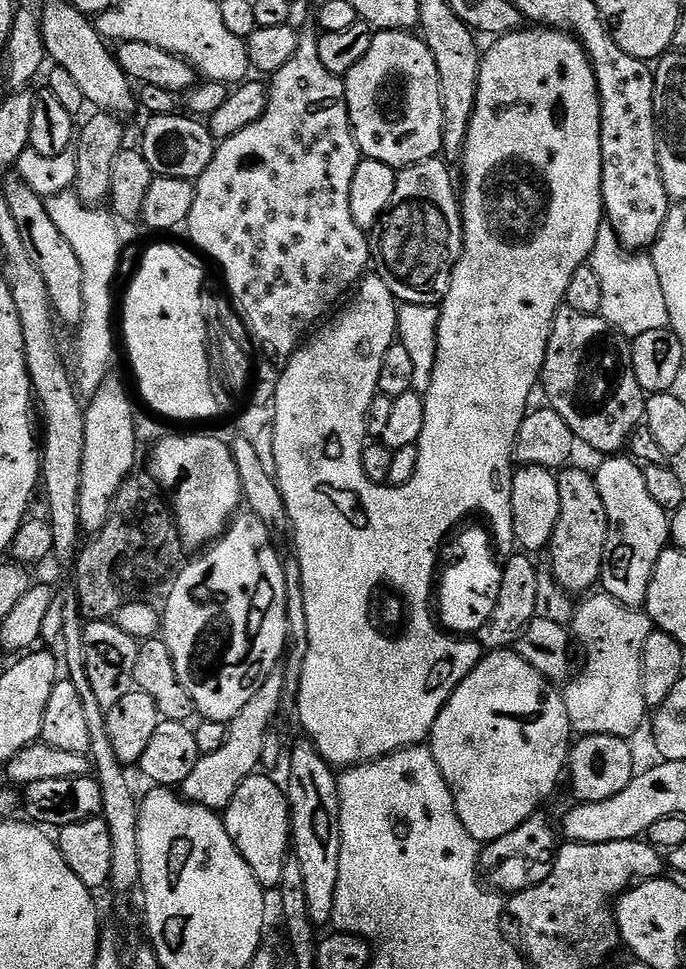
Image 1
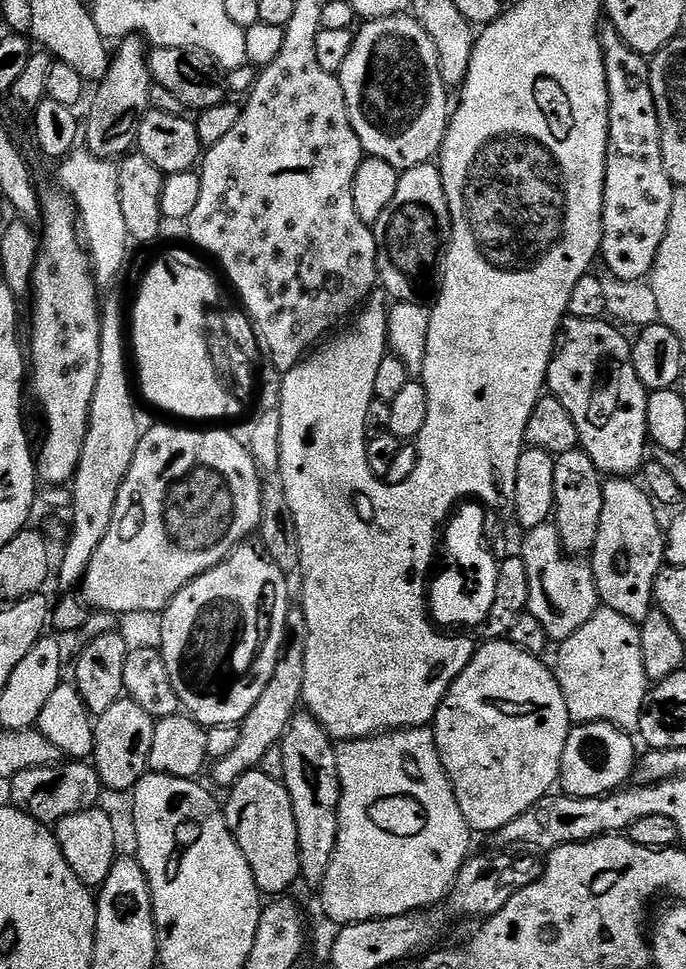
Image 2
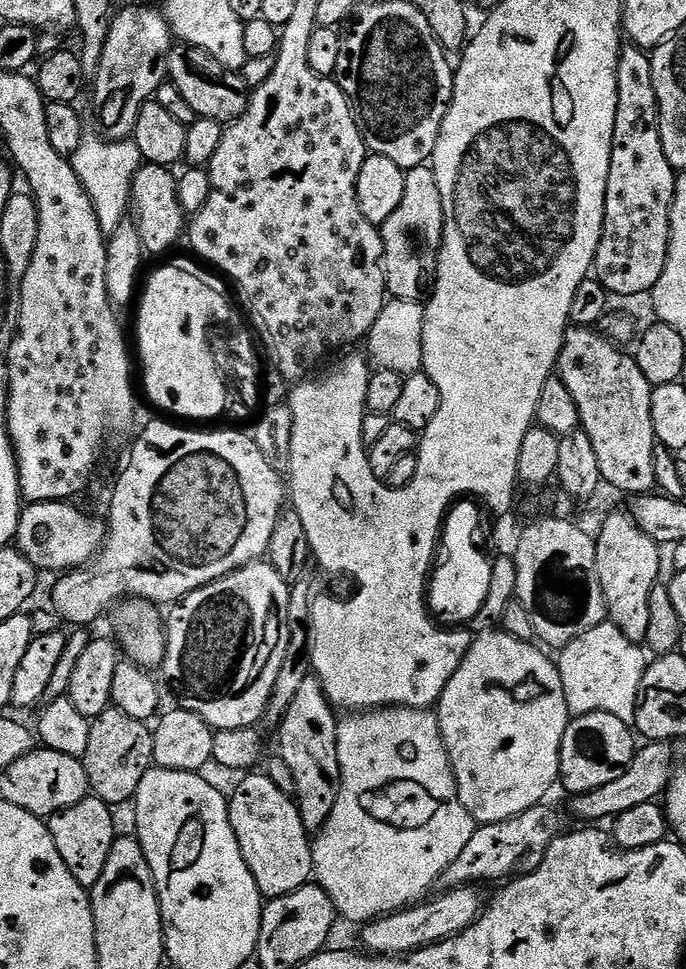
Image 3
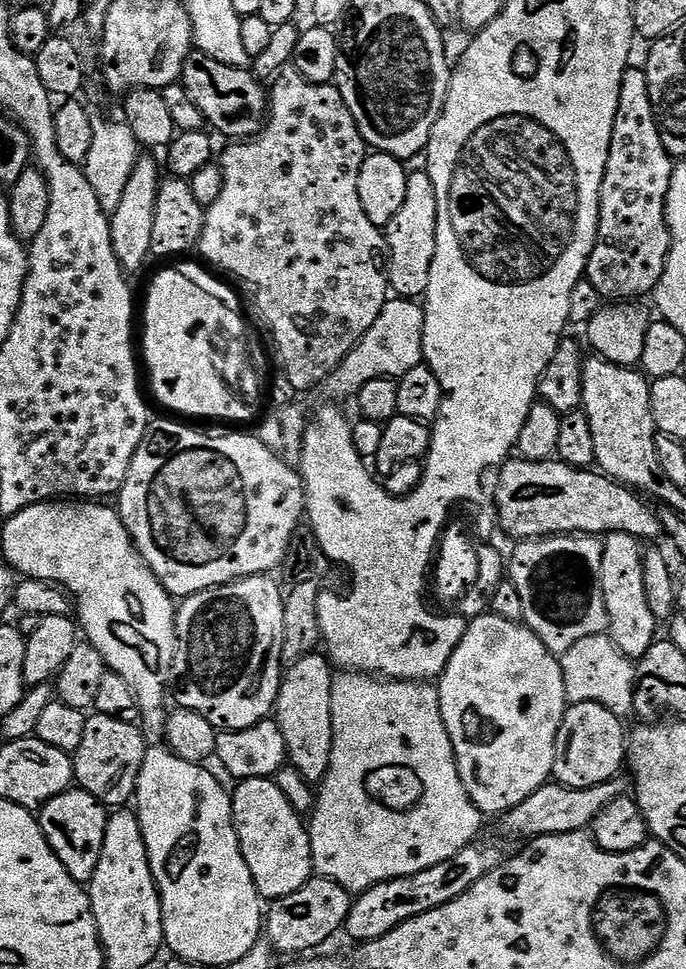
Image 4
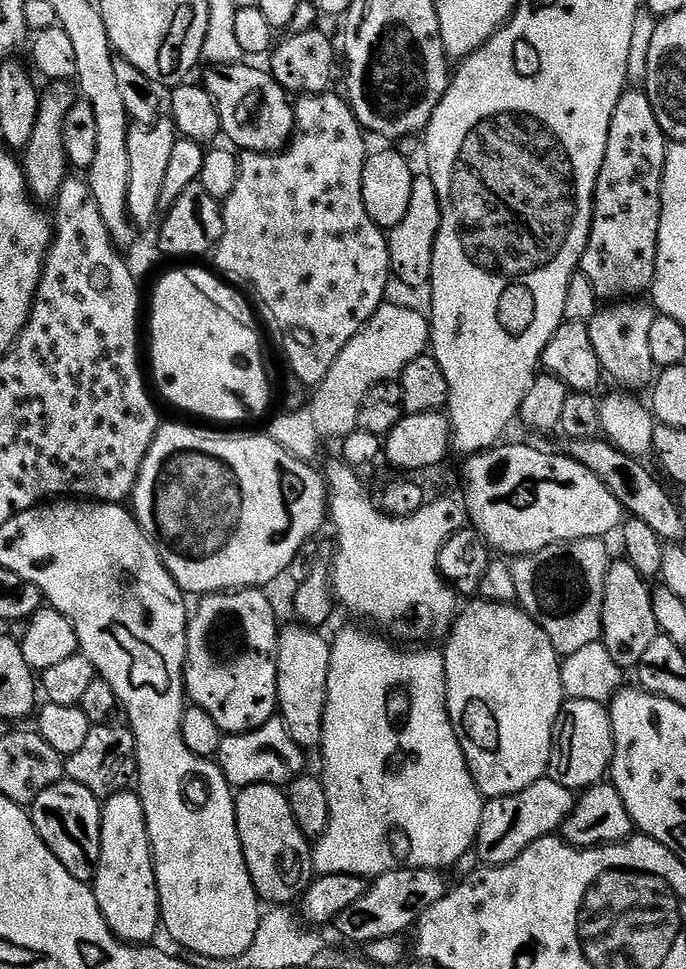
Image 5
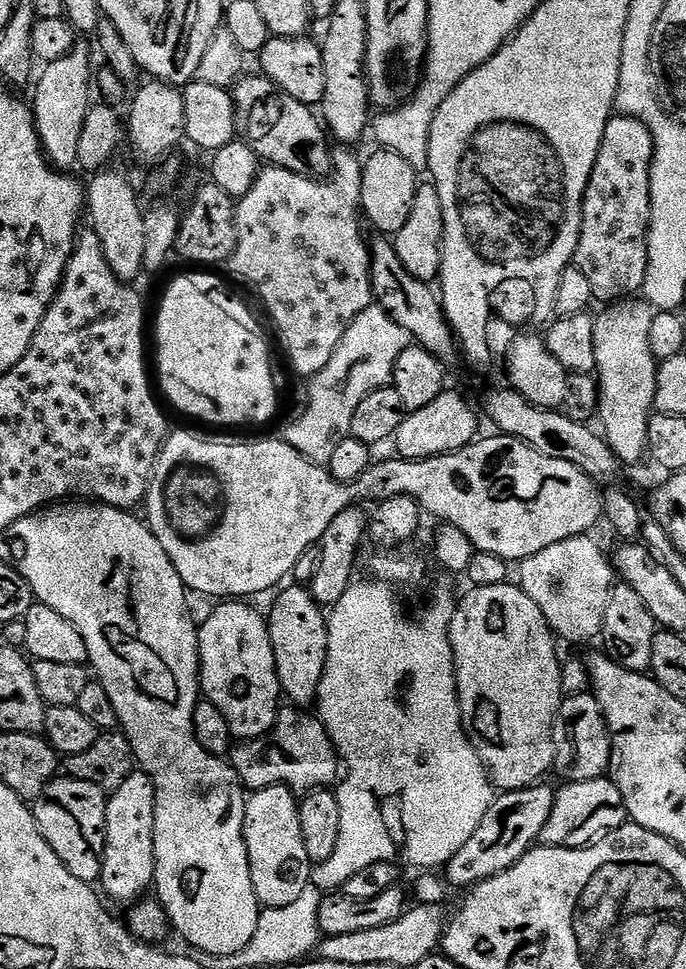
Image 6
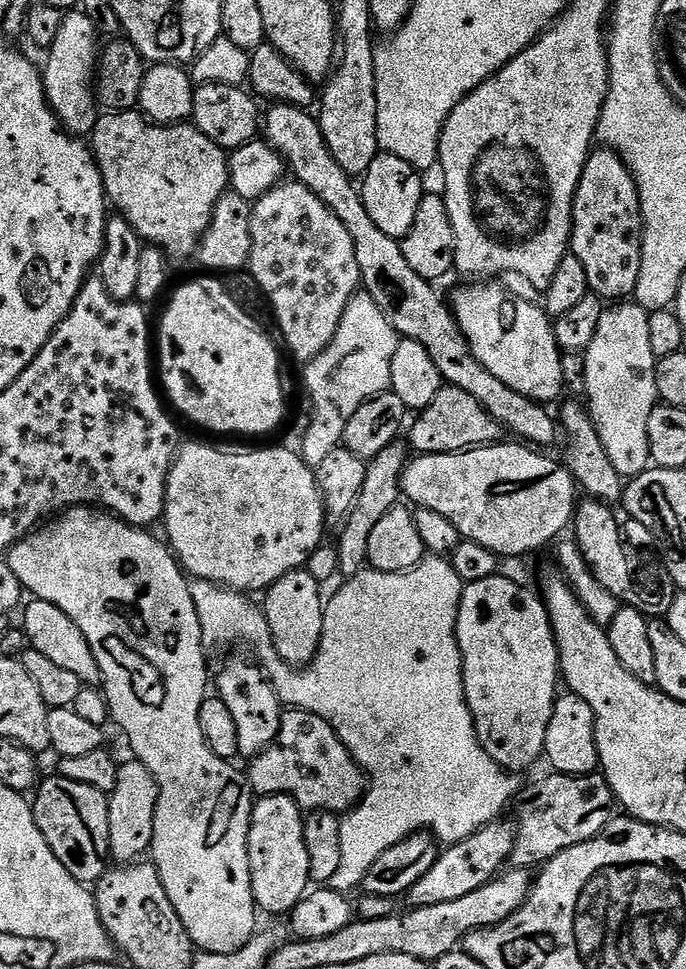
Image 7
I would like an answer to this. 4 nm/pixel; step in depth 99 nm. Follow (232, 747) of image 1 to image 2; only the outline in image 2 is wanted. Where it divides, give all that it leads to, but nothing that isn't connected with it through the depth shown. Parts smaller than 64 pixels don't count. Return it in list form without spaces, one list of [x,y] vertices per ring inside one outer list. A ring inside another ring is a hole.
[[[289,607],[286,614],[286,630],[284,631],[284,645],[278,658],[278,666],[274,666],[274,674],[270,674],[270,682],[266,690],[262,690],[262,698],[254,702],[254,710],[246,714],[246,718],[240,721],[238,727],[238,742],[234,750],[226,754],[226,758],[215,761],[211,765],[212,780],[223,790],[231,789],[232,785],[239,782],[247,772],[259,769],[262,758],[266,753],[277,747],[284,738],[284,731],[288,724],[298,714],[304,698],[304,678],[306,676],[306,638],[308,627],[306,626],[306,614],[303,607]]]

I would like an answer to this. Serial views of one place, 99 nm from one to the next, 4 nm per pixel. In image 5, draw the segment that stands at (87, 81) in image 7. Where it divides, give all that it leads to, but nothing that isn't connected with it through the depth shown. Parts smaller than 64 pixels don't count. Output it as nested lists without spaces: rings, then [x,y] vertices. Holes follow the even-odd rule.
[[[55,81],[48,88],[40,97],[38,122],[34,124],[34,133],[22,153],[22,167],[27,179],[29,195],[35,203],[42,206],[55,203],[57,195],[68,179],[70,165],[65,152],[64,124],[66,115],[76,101],[75,89],[65,81]]]

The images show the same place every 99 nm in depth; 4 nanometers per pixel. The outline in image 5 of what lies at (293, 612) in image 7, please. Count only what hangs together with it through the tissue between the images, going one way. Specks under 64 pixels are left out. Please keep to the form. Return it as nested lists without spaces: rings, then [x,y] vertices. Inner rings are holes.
[[[292,622],[289,628],[281,627],[276,641],[276,703],[279,719],[288,726],[290,738],[298,747],[311,750],[320,748],[324,729],[326,682],[330,674],[332,645],[320,637],[319,631]]]

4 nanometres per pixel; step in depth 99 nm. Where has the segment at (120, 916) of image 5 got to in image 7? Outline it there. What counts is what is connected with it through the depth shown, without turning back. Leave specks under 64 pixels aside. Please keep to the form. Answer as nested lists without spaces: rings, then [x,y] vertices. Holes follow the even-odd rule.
[[[129,759],[129,764],[118,767],[116,788],[108,796],[110,814],[110,842],[108,850],[111,859],[116,862],[136,862],[149,851],[154,838],[154,814],[158,806],[158,786],[154,774],[140,760]]]

